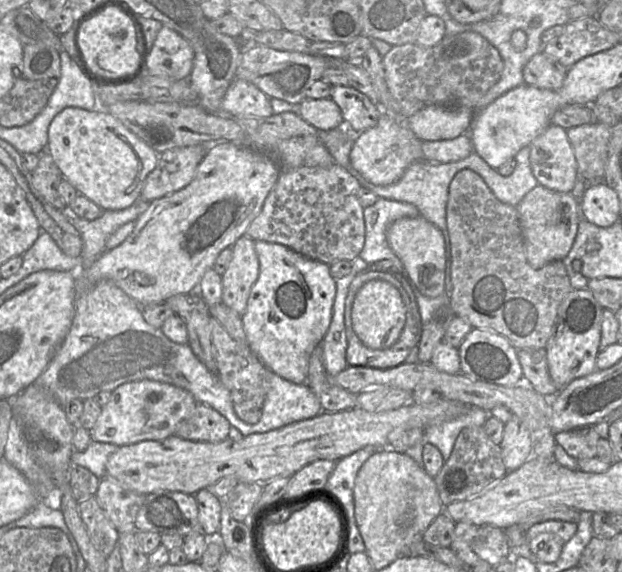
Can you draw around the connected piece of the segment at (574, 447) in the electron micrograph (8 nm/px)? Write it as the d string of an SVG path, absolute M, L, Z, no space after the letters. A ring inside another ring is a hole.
M582 427L555 433L554 439L570 456L581 459L596 456L597 443L602 437L592 427Z

